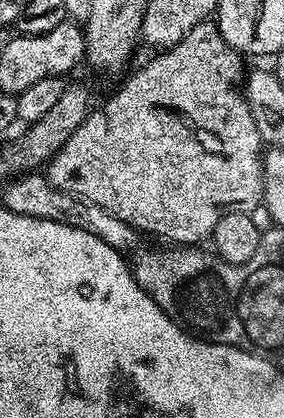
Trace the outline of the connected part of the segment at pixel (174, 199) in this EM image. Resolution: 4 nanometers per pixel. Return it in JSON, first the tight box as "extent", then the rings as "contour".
{"extent":[46,21,264,245],"contour":[[[205,21],[194,25],[178,45],[161,50],[145,67],[140,67],[100,108],[89,110],[87,117],[70,133],[67,141],[56,150],[46,163],[46,178],[52,186],[62,189],[71,195],[77,195],[88,203],[106,209],[114,217],[126,221],[137,232],[157,235],[160,239],[168,239],[172,245],[200,245],[211,236],[214,225],[226,217],[226,213],[239,211],[252,212],[262,203],[264,198],[264,160],[262,158],[262,140],[258,133],[258,125],[254,125],[254,117],[250,113],[250,105],[244,97],[243,90],[238,86],[245,74],[245,60],[239,51],[235,51],[222,37],[215,22]]]}

